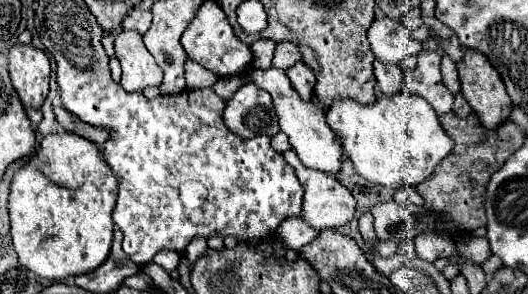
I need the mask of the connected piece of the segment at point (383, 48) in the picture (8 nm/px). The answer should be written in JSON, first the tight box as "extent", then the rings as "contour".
{"extent":[367,18,415,64],"contour":[[[391,18],[373,20],[367,40],[375,52],[375,58],[385,64],[399,64],[411,52],[415,54],[415,40],[407,34],[407,28]]]}

